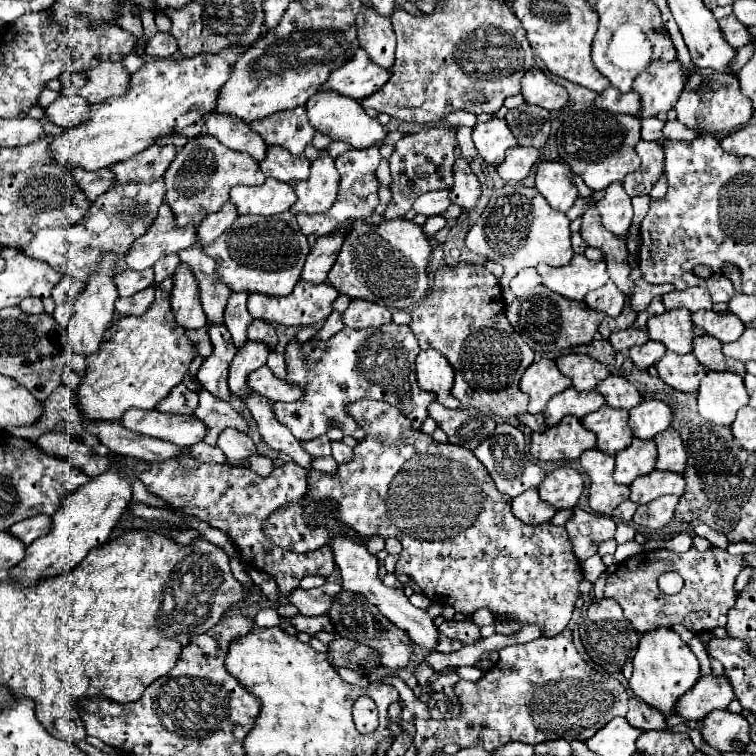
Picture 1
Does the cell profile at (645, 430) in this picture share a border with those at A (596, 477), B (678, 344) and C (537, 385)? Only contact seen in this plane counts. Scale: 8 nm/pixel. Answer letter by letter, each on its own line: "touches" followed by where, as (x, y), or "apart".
A: apart
B: apart
C: apart

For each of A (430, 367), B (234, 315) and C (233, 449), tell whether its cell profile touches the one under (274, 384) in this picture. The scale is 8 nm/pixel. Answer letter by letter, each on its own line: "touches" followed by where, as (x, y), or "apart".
A: apart
B: apart
C: apart

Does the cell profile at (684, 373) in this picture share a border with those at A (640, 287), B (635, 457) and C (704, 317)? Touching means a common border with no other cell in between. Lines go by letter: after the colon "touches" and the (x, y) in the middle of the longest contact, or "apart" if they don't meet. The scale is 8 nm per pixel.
A: apart
B: apart
C: apart

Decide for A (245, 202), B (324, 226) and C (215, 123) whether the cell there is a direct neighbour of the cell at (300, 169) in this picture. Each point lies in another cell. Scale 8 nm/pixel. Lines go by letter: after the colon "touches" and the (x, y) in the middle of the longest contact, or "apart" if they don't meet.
A: touches (279, 180)
B: apart
C: touches (265, 154)

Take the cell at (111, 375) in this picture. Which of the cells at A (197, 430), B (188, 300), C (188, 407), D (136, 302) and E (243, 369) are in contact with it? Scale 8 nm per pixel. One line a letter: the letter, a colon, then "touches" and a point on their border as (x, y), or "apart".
A: touches (135, 407)
B: touches (171, 307)
C: touches (168, 394)
D: touches (144, 312)
E: apart

